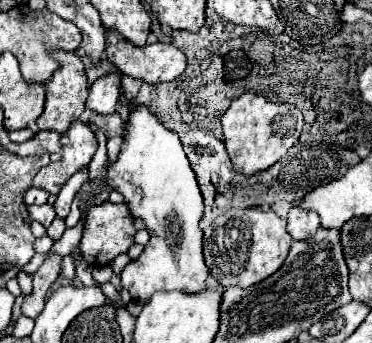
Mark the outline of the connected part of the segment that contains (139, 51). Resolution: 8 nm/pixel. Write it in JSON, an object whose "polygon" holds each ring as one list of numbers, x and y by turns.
{"polygon":[[107,30,105,54,107,54,109,62,113,66,117,66,117,70,121,74,127,74,131,78,141,78,149,84,171,82,185,70,185,54,181,50,177,50,173,44,155,42,155,44,145,44,139,48,139,46,131,44,129,40,123,40,123,36,119,36,119,32,115,32,115,30]]}

